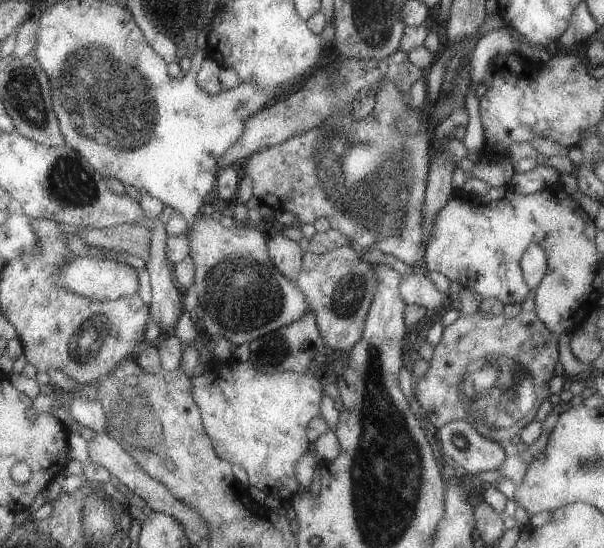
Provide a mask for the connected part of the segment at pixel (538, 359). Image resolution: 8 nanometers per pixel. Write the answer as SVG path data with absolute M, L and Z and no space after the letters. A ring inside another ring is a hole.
M532 292L520 305L521 312L515 318L507 318L503 312L497 316L472 313L447 325L439 344L434 348L427 373L416 379L414 385L415 398L425 418L429 418L435 428L461 419L474 426L481 436L506 444L534 420L537 408L550 395L548 383L555 375L561 337L539 320Z

